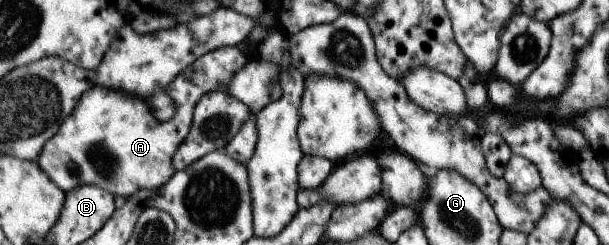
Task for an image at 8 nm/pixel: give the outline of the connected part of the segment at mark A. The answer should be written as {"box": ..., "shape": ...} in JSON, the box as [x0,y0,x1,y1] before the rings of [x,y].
{"box":[35,46,247,199],"shape":[[[223,46],[193,61],[165,87],[165,95],[173,101],[175,109],[173,117],[165,122],[156,122],[142,100],[93,85],[80,96],[69,116],[44,144],[35,161],[38,169],[63,193],[76,186],[90,184],[107,191],[113,197],[122,196],[127,199],[129,196],[134,197],[138,190],[156,189],[164,185],[174,173],[171,159],[187,136],[195,103],[211,91],[226,91],[233,73],[242,67],[246,59],[247,54],[237,46]]]}

